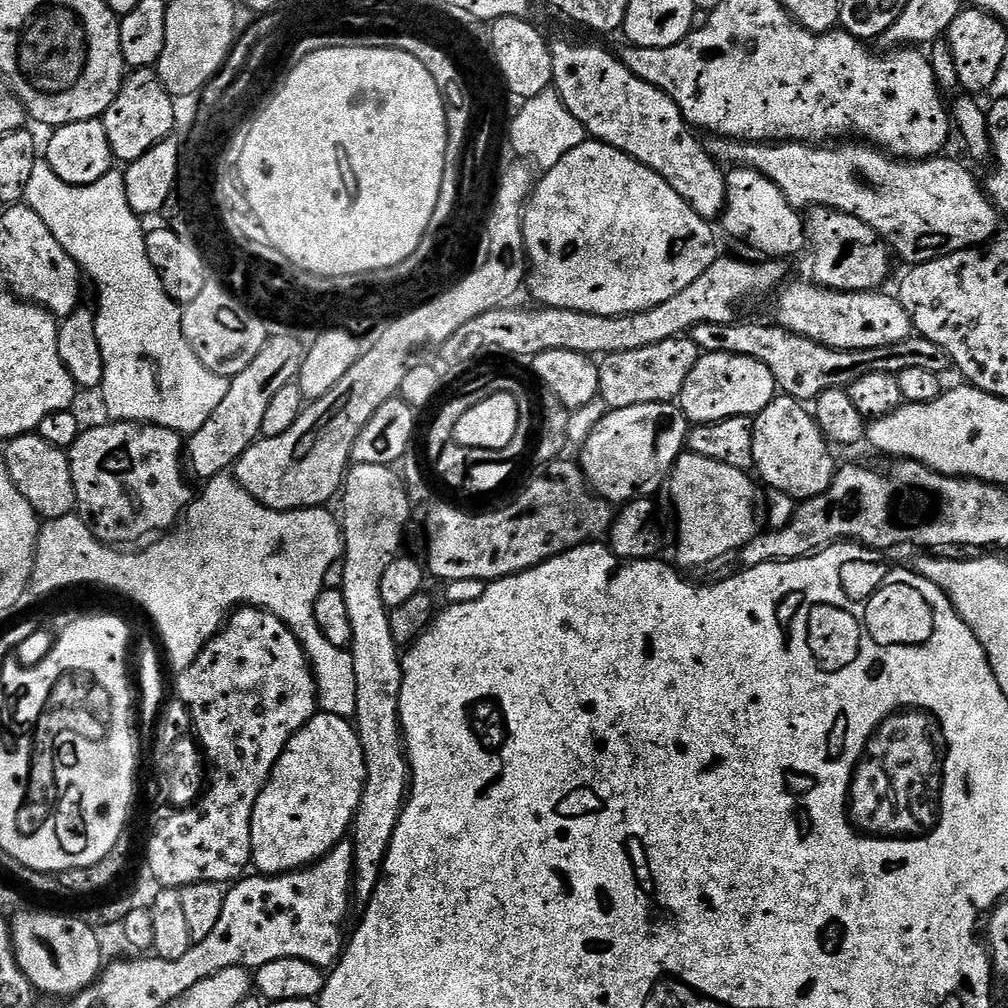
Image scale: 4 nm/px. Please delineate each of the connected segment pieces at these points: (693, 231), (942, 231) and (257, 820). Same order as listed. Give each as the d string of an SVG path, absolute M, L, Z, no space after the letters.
M585 139L582 146L574 146L558 166L547 169L544 176L535 181L532 195L528 197L527 205L524 209L522 227L524 230L524 251L528 254L528 270L526 273L527 291L532 291L532 296L537 305L545 308L565 308L566 310L578 310L586 314L598 314L599 316L625 316L631 312L641 312L650 310L666 298L674 298L674 294L679 294L681 290L686 290L690 282L702 278L706 270L716 260L718 249L716 249L716 236L712 233L713 225L707 220L703 220L697 212L689 206L654 170L642 166L634 158L630 158L622 150L614 146L604 144L601 140Z
M712 138L706 147L721 165L764 172L797 210L833 208L866 222L866 226L873 228L889 249L897 257L908 260L909 265L987 244L1001 231L1001 213L956 158L896 159L864 142L817 146L799 142L753 144Z
M323 710L317 711L316 715L304 723L290 738L290 742L285 746L283 754L278 758L274 770L270 773L267 782L264 784L262 794L254 806L252 825L250 826L250 842L252 843L251 867L261 876L283 876L286 872L299 872L301 868L306 868L309 864L315 864L323 860L325 854L332 851L337 844L341 843L349 835L350 829L356 819L358 802L362 798L365 782L366 762L364 761L364 751L360 745L360 739L355 727L343 716L335 716Z

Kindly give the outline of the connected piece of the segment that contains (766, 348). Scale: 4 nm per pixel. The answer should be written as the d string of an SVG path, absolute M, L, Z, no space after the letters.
M702 322L692 328L690 339L704 354L734 354L762 362L762 366L766 366L770 374L774 374L777 389L783 395L793 396L801 402L815 401L816 397L831 388L847 389L849 384L866 374L895 374L911 369L934 370L944 374L947 373L947 368L950 368L946 350L942 350L942 346L934 346L934 342L929 340L913 338L898 342L894 346L878 346L870 350L842 350L827 348L825 344L814 342L797 332L789 332L772 322L740 323Z

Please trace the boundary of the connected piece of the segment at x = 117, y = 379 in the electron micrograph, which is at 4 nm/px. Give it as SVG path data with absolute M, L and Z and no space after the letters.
M40 158L34 166L34 174L30 174L30 186L26 186L23 203L46 222L50 234L54 234L62 250L74 258L81 273L100 287L100 308L95 309L96 333L98 346L102 346L102 393L104 408L112 415L109 417L116 422L157 424L181 434L197 432L206 418L218 410L222 398L226 398L229 377L206 370L206 366L198 362L198 354L190 350L182 334L181 305L172 300L166 286L162 286L162 278L158 278L158 270L154 270L154 262L150 262L146 250L146 228L140 225L143 224L141 217L130 210L130 202L126 202L123 171L113 170L98 182L74 186L62 182L62 178L50 170L48 161Z

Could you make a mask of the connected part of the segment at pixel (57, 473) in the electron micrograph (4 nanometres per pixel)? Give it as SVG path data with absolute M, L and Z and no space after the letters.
M29 434L7 441L3 445L2 455L6 458L6 470L10 470L10 478L14 478L14 486L22 490L22 498L34 506L40 517L50 521L73 515L77 507L76 491L65 449L50 446L50 442L46 442L39 434Z

